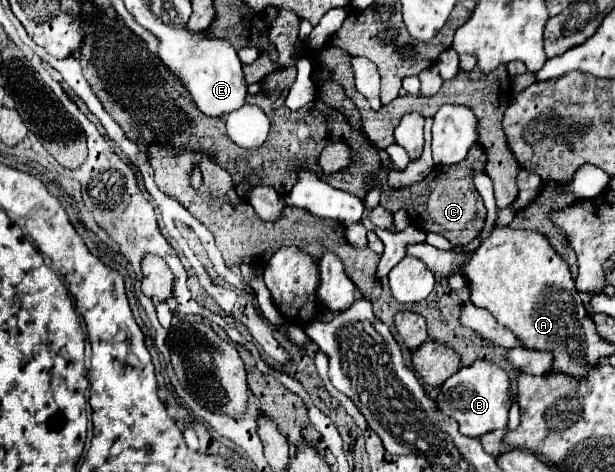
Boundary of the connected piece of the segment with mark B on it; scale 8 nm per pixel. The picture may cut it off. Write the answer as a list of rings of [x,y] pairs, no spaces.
[[[477,361],[471,367],[459,369],[453,377],[449,377],[441,385],[441,393],[437,397],[439,409],[453,409],[451,417],[459,423],[459,431],[467,437],[481,437],[495,429],[507,427],[507,415],[511,407],[509,397],[509,377],[507,373],[489,361]]]

